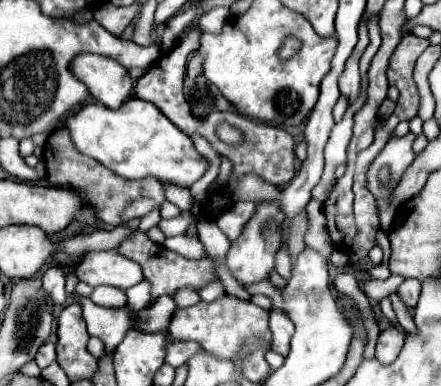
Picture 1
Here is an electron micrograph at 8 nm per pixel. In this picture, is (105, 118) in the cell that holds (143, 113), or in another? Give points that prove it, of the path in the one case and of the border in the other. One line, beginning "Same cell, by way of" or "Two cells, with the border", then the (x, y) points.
Same cell, by way of (125, 118)

